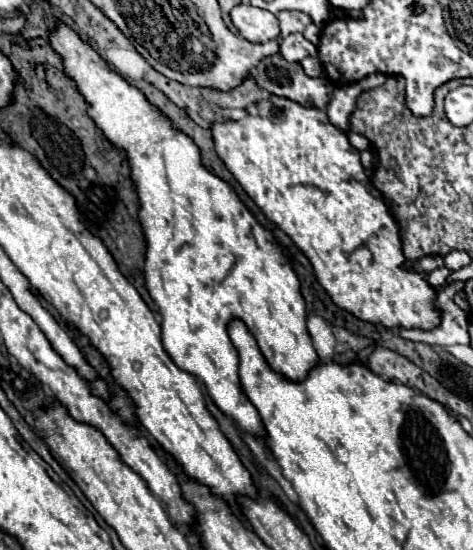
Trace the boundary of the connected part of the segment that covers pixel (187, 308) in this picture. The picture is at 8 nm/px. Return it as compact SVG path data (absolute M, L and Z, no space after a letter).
M62 20L56 22L54 30L50 30L50 44L54 46L54 52L62 58L64 62L64 74L78 86L78 92L82 94L82 98L86 98L86 104L88 104L88 114L90 118L94 120L94 124L102 130L102 134L106 136L106 140L124 150L126 152L126 162L130 162L130 178L134 178L134 190L138 194L138 200L140 200L140 210L138 210L138 218L140 218L140 226L142 226L142 232L144 232L144 238L146 238L146 288L152 296L152 300L156 302L158 306L158 312L162 316L162 344L164 344L164 350L170 354L170 358L176 362L178 368L194 374L198 380L204 382L208 394L212 396L212 400L216 402L216 406L228 416L234 420L236 428L240 432L246 432L246 434L252 434L252 436L262 436L264 434L264 426L258 411L253 407L245 396L244 393L241 395L241 386L238 378L238 365L239 356L237 350L232 346L230 338L227 333L228 322L232 318L242 318L248 326L248 330L252 332L252 336L256 338L266 362L280 374L284 374L288 380L302 380L306 378L306 374L310 372L310 368L318 362L318 354L312 346L312 338L306 330L306 306L304 306L304 298L302 298L302 292L300 292L300 280L294 272L294 268L290 266L290 254L286 254L286 250L282 250L282 246L278 246L274 234L270 230L266 230L250 210L246 210L244 202L238 198L238 194L234 192L234 188L228 184L228 182L222 182L222 178L210 174L210 170L206 170L206 166L202 166L202 156L200 156L200 150L198 146L194 144L194 140L184 134L182 130L178 130L170 118L166 118L166 114L162 114L162 110L154 110L154 106L150 106L150 102L146 102L146 96L136 88L132 86L124 76L120 76L106 60L102 60L102 56L86 42L80 38L80 34L76 30L72 30L68 24L64 24Z

